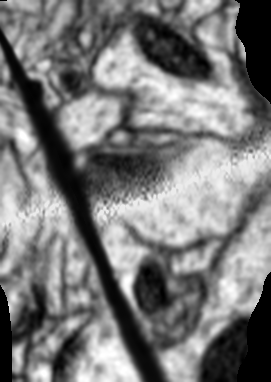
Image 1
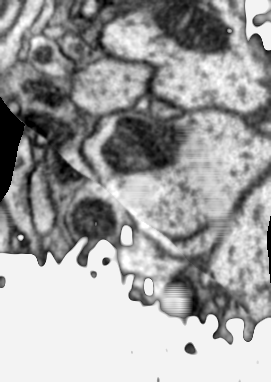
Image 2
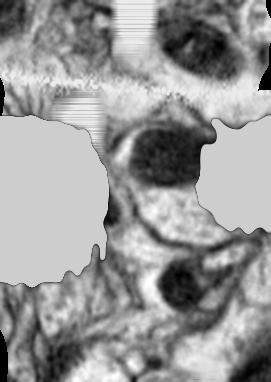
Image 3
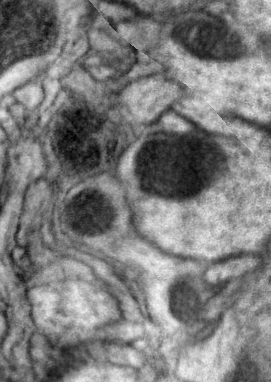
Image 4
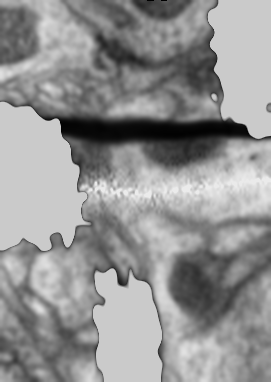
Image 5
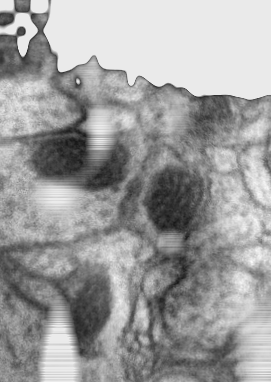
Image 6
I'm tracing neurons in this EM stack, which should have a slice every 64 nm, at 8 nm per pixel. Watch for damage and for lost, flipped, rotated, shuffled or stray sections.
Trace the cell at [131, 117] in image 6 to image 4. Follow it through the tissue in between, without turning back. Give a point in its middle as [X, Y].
[170, 123]

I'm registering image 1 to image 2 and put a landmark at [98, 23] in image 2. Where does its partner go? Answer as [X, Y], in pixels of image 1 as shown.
[94, 49]

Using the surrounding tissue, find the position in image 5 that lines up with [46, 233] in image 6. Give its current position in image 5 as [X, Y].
[238, 208]

